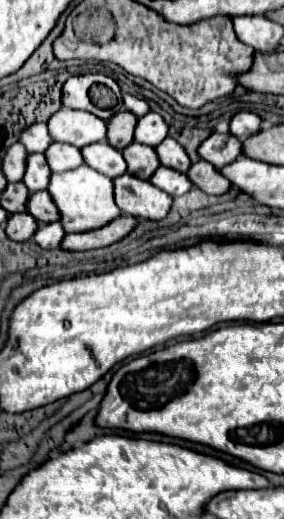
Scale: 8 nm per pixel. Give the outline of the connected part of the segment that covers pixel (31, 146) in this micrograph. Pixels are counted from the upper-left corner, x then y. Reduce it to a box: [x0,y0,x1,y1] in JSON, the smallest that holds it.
[19,122,51,152]

